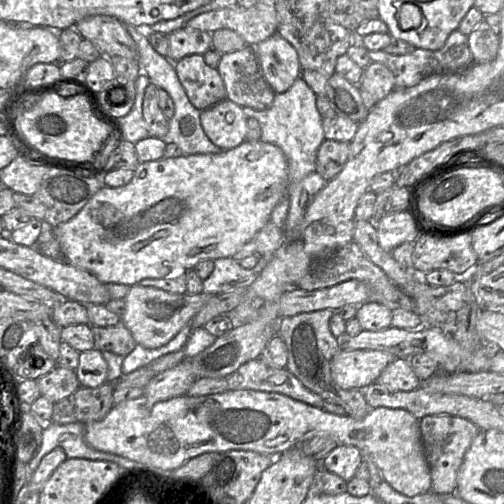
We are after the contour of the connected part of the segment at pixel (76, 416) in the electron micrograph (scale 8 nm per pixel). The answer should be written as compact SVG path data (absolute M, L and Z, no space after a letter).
M106 382L97 388L79 387L68 397L54 403L51 422L86 424L103 420L114 406L114 383Z

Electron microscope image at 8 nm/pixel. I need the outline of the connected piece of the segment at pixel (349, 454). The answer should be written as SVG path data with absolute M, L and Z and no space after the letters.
M338 445L321 462L322 467L347 482L351 480L363 460L362 452L353 445Z

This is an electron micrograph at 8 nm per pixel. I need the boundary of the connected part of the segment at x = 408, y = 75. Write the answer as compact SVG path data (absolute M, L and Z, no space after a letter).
M458 29L447 38L444 46L439 50L416 48L406 55L391 55L384 50L369 51L371 62L382 63L389 68L395 76L395 88L408 88L417 85L422 79L432 74L458 73L468 69L473 63L473 56L469 48L468 35Z

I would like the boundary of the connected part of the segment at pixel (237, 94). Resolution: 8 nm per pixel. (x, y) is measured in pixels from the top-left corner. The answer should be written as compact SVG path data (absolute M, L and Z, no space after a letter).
M254 47L223 54L217 69L224 81L227 99L241 107L266 110L276 93L263 76Z

